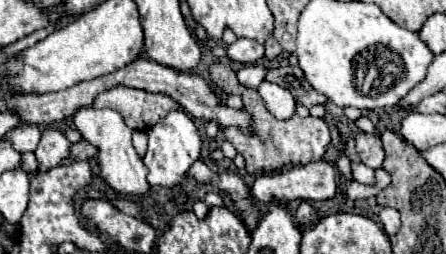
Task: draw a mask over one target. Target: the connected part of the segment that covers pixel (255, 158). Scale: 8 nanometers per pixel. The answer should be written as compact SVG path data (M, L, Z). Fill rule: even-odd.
M214 61L214 63L210 63L208 73L210 73L212 83L220 91L224 91L226 95L240 95L242 97L244 109L248 111L248 115L252 119L248 131L238 129L238 127L222 127L224 139L230 141L236 147L236 151L244 157L246 171L250 175L262 173L262 171L278 171L286 165L306 165L310 161L320 159L326 153L330 137L328 137L328 125L324 123L324 119L292 115L290 119L280 121L266 109L266 105L264 105L264 101L256 89L246 87L236 79L236 71L232 67Z

